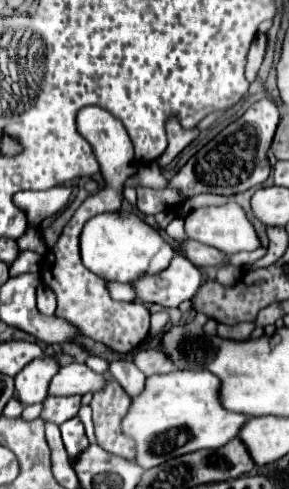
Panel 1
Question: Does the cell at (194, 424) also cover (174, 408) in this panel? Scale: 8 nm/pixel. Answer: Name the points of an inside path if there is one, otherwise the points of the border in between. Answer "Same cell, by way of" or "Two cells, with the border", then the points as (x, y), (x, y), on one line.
Same cell, by way of (186, 414)

